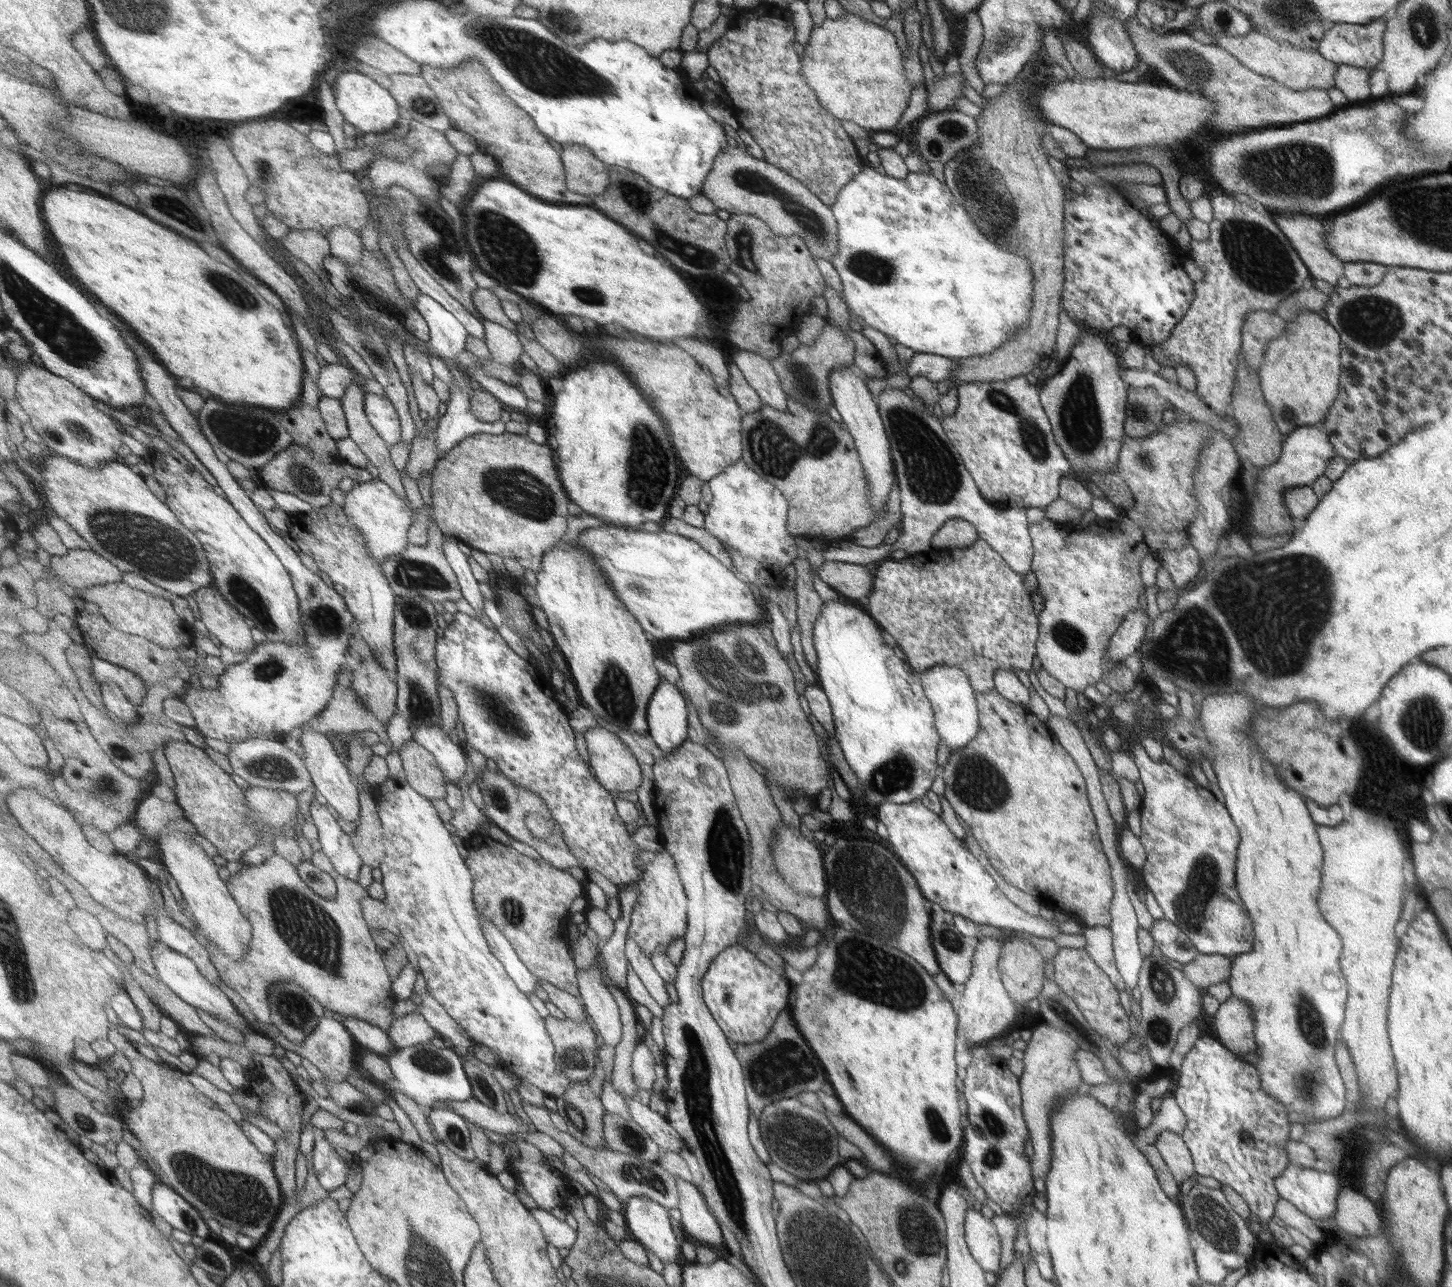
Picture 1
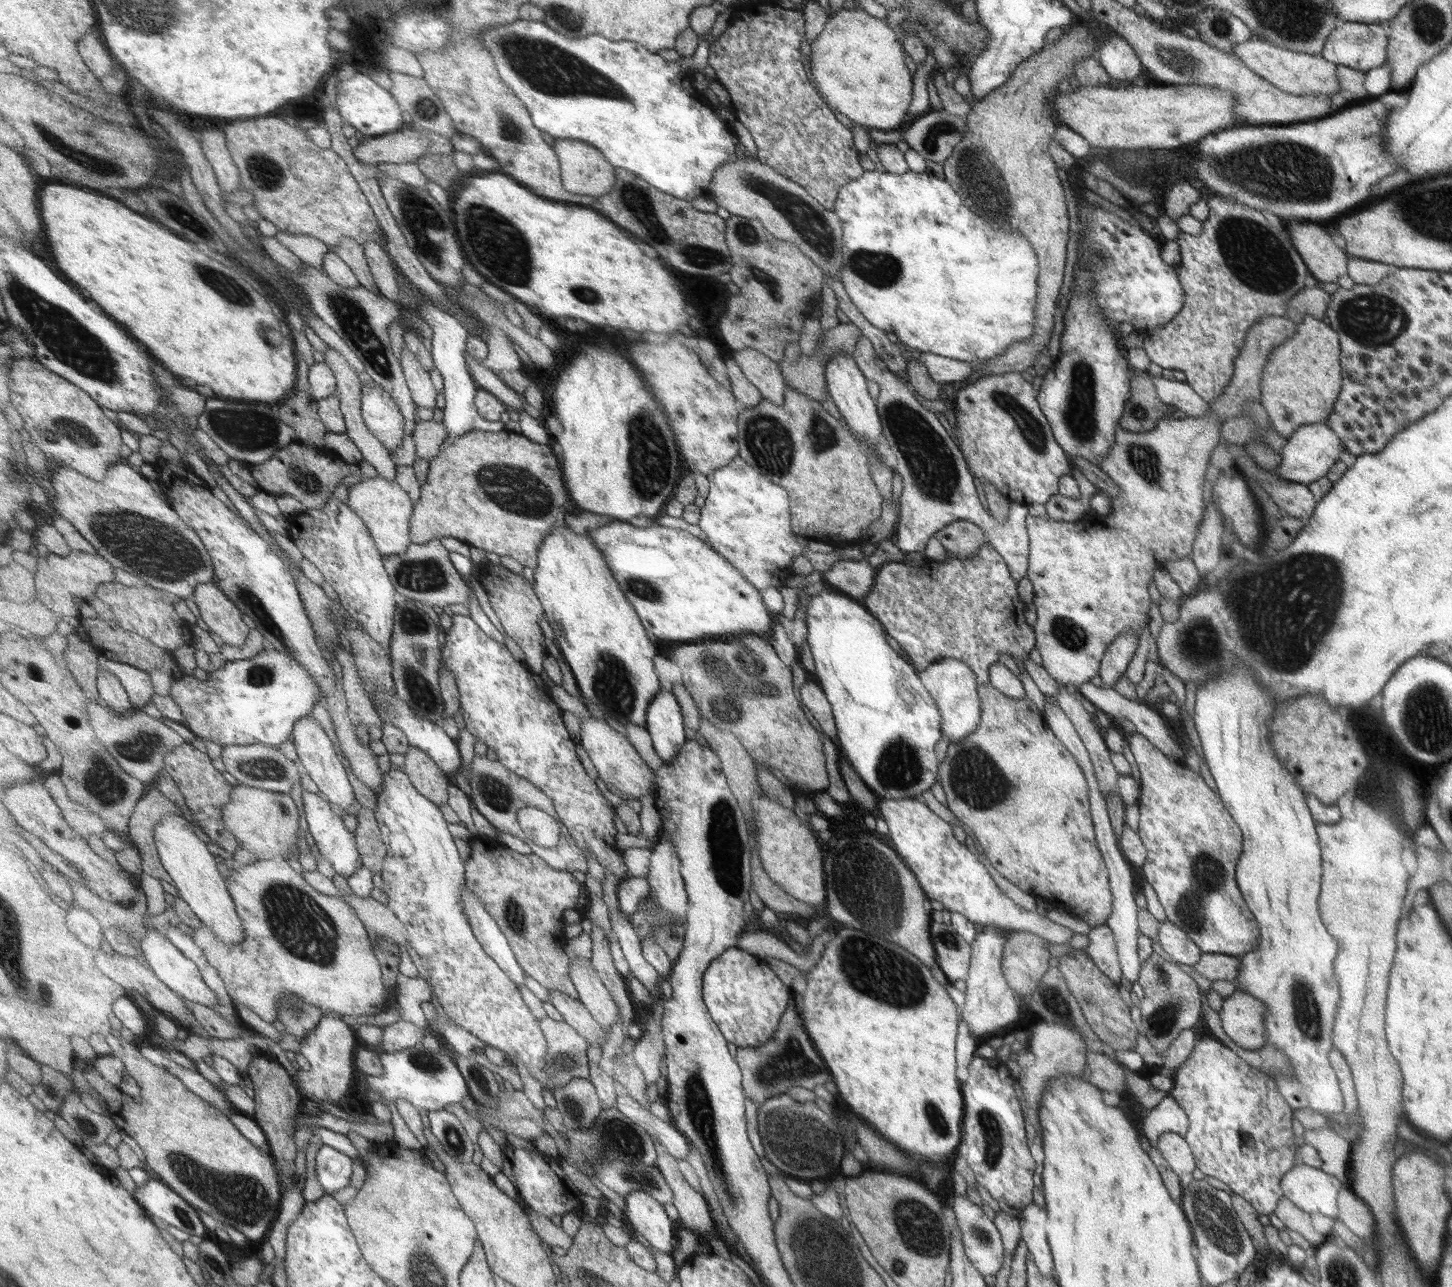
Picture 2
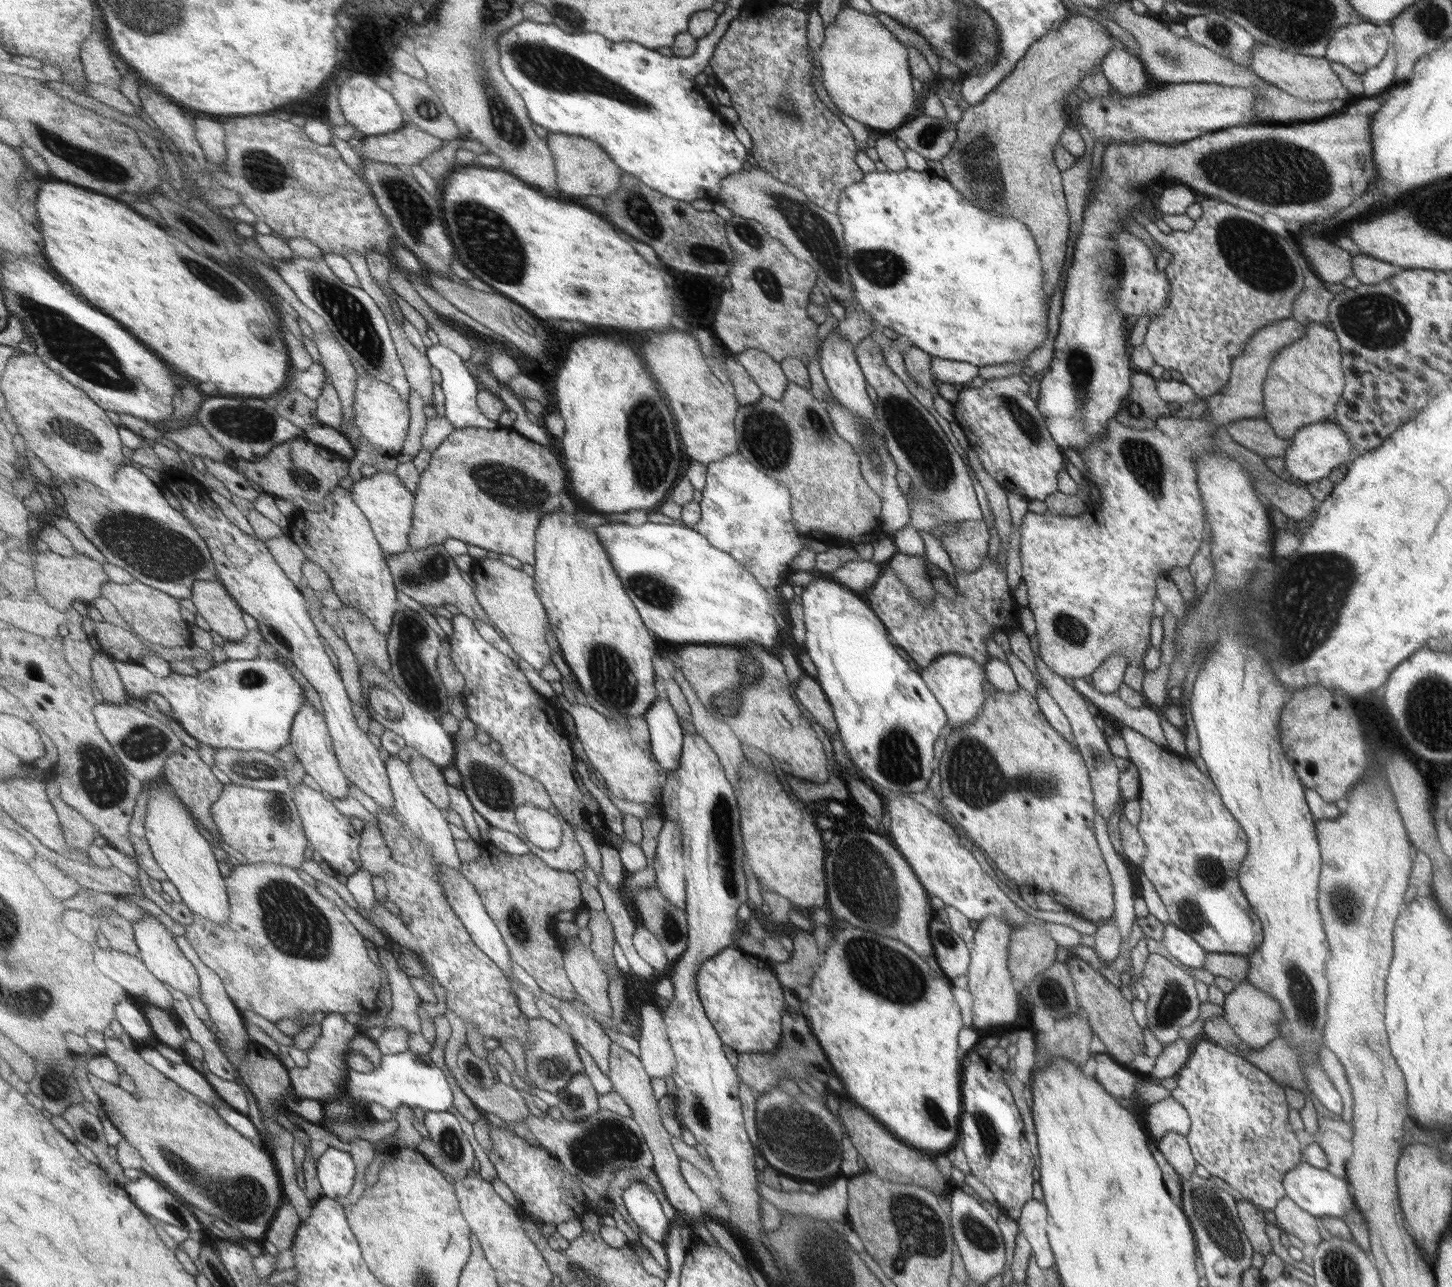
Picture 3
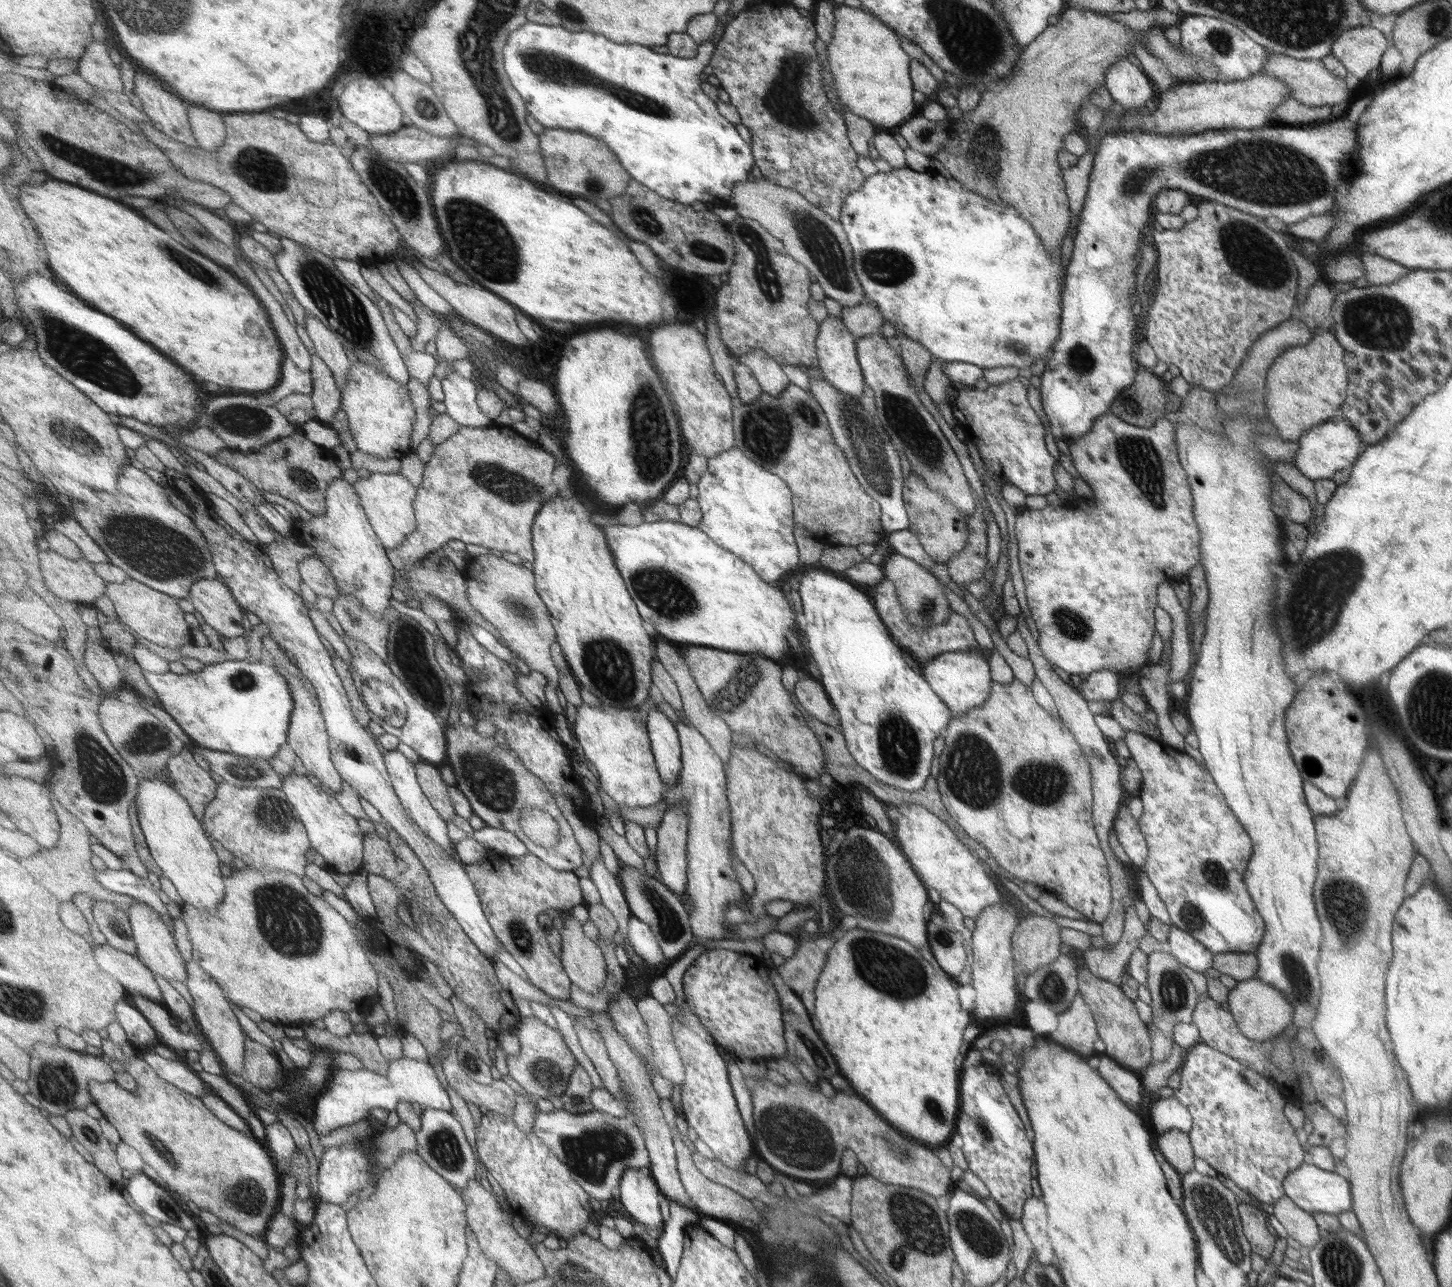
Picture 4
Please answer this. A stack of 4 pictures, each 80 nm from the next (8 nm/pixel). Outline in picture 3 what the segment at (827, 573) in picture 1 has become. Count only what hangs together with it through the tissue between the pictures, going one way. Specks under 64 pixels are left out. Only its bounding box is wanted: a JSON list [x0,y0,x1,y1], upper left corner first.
[830,560,879,592]

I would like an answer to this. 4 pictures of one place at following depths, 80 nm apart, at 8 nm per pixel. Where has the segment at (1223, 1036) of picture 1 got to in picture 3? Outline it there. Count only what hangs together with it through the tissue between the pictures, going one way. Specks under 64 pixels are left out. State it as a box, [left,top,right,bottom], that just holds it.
[1222,981,1284,1050]

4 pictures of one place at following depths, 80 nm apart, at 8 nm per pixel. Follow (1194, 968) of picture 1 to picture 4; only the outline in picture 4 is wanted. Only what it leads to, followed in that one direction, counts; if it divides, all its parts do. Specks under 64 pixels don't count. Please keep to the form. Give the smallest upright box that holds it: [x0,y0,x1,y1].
[1212,953,1259,981]

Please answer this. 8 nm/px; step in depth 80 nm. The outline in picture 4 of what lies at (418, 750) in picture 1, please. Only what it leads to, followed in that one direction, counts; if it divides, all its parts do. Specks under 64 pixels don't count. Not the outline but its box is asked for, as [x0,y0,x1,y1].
[417,760,458,822]

